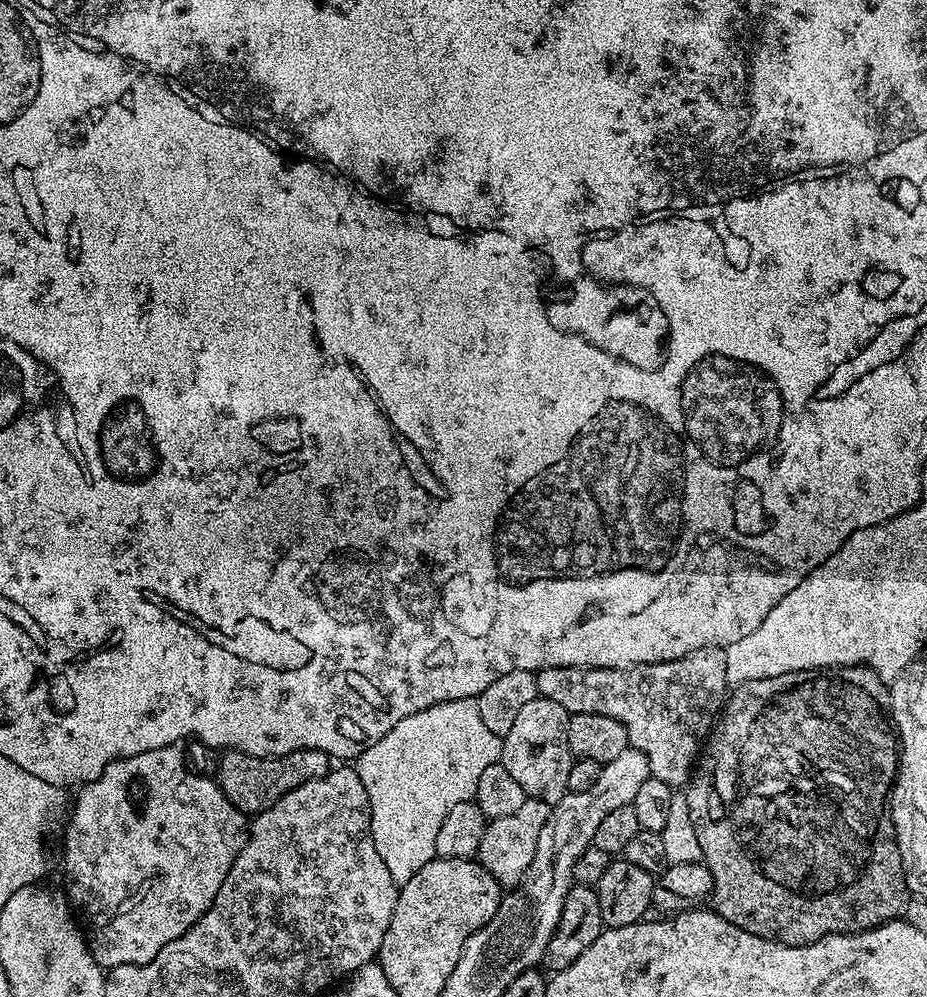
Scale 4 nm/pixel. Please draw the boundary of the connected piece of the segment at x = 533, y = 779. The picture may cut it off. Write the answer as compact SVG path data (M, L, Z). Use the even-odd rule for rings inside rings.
M538 698L534 702L527 704L523 710L514 718L514 726L502 738L500 745L499 763L510 770L510 775L518 781L518 786L522 786L525 797L533 800L541 800L549 806L557 804L563 796L568 795L568 779L570 778L570 766L573 762L573 754L568 741L568 718L569 713L558 702Z

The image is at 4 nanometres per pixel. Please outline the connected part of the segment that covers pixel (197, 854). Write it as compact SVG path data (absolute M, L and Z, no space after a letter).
M176 746L159 748L158 750L146 750L142 754L133 756L122 756L119 760L111 760L94 782L83 785L75 793L77 794L76 805L73 806L72 817L69 818L68 825L64 828L64 884L62 883L62 888L68 897L68 907L72 909L80 925L80 931L84 934L84 941L88 943L94 962L98 962L105 970L127 964L150 962L158 954L158 950L162 950L162 946L186 934L186 930L190 930L200 920L201 914L212 905L218 890L222 890L222 882L226 882L226 874L230 874L230 866L234 866L234 858L240 853L245 840L248 839L249 821L245 813L236 809L234 802L230 802L230 798L222 794L219 784L211 775L199 776L198 773L191 772L184 765L184 756L179 752L180 750Z

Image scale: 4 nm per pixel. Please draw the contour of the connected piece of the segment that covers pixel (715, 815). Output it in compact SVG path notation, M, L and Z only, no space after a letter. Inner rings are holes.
M867 666L787 672L778 674L778 678L758 678L731 689L722 709L722 719L703 745L698 767L686 788L690 822L694 822L694 834L698 834L698 842L702 845L703 863L707 864L712 875L710 904L716 915L758 938L797 948L827 936L869 932L879 924L899 920L907 913L910 893L890 811L890 793L898 767L898 737L890 715L891 707L889 685Z

